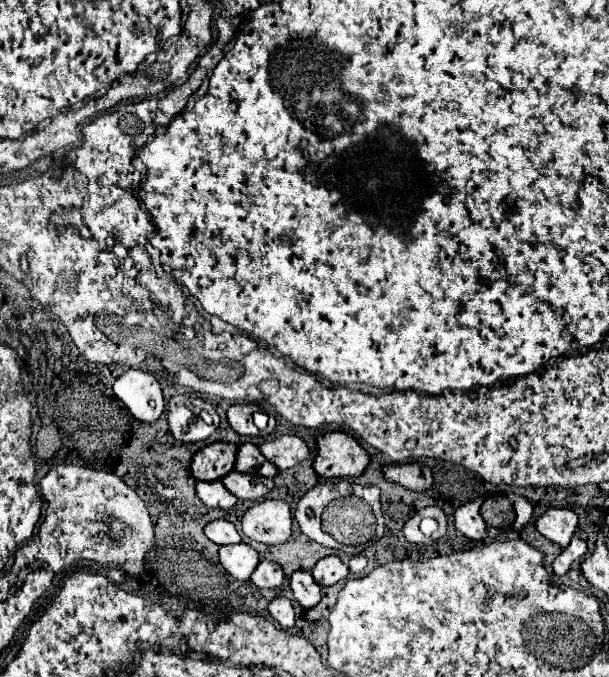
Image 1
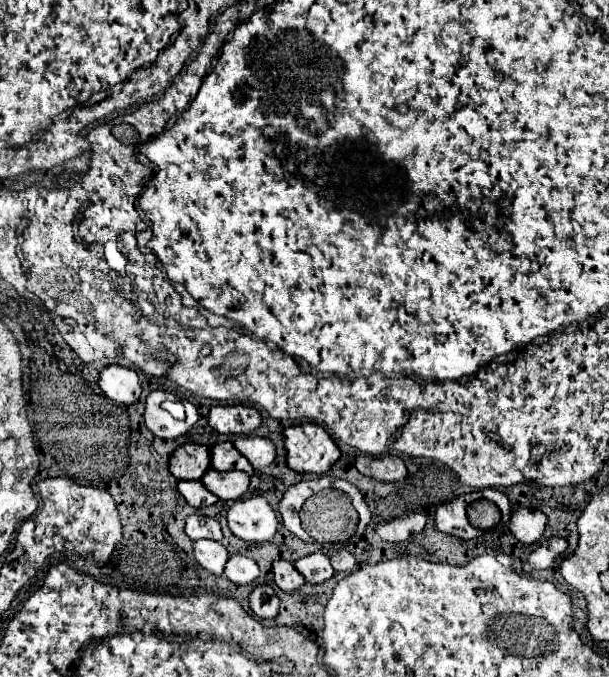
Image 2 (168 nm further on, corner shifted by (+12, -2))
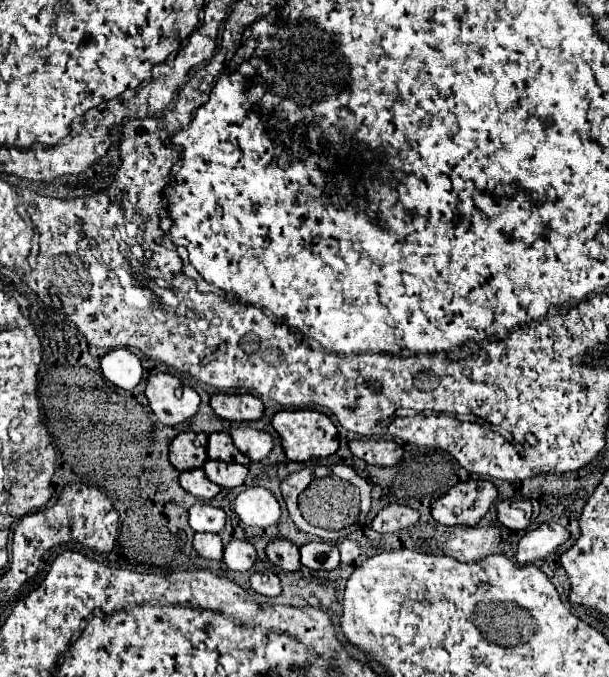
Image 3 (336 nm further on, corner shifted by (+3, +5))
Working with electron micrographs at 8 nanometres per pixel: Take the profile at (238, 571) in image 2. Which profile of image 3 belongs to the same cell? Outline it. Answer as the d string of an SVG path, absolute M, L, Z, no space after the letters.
M233 540L225 546L225 556L223 562L227 564L227 568L237 570L237 572L247 572L255 566L257 554L253 544L243 542L243 540Z

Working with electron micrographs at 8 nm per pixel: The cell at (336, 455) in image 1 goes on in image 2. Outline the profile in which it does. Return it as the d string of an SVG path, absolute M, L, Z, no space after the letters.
M300 423L282 431L286 465L298 473L328 473L340 459L332 437L316 423Z

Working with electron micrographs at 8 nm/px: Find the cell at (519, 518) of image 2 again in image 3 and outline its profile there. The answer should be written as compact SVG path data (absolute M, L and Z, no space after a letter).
M509 500L497 504L497 518L499 518L499 522L503 522L511 530L527 530L529 524L533 524L533 520L527 518L523 510L513 508Z

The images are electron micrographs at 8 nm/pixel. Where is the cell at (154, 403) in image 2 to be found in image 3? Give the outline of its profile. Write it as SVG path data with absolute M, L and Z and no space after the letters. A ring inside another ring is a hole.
M151 374L147 380L145 396L157 420L165 426L177 426L191 420L197 414L201 400L193 388L181 384L171 374ZM177 388L183 392L179 398L175 396Z

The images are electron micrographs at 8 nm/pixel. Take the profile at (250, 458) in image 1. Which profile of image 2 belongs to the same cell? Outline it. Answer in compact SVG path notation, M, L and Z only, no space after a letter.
M216 443L210 447L210 467L216 471L230 471L238 469L248 475L254 473L252 465L244 455L240 455L232 443Z

